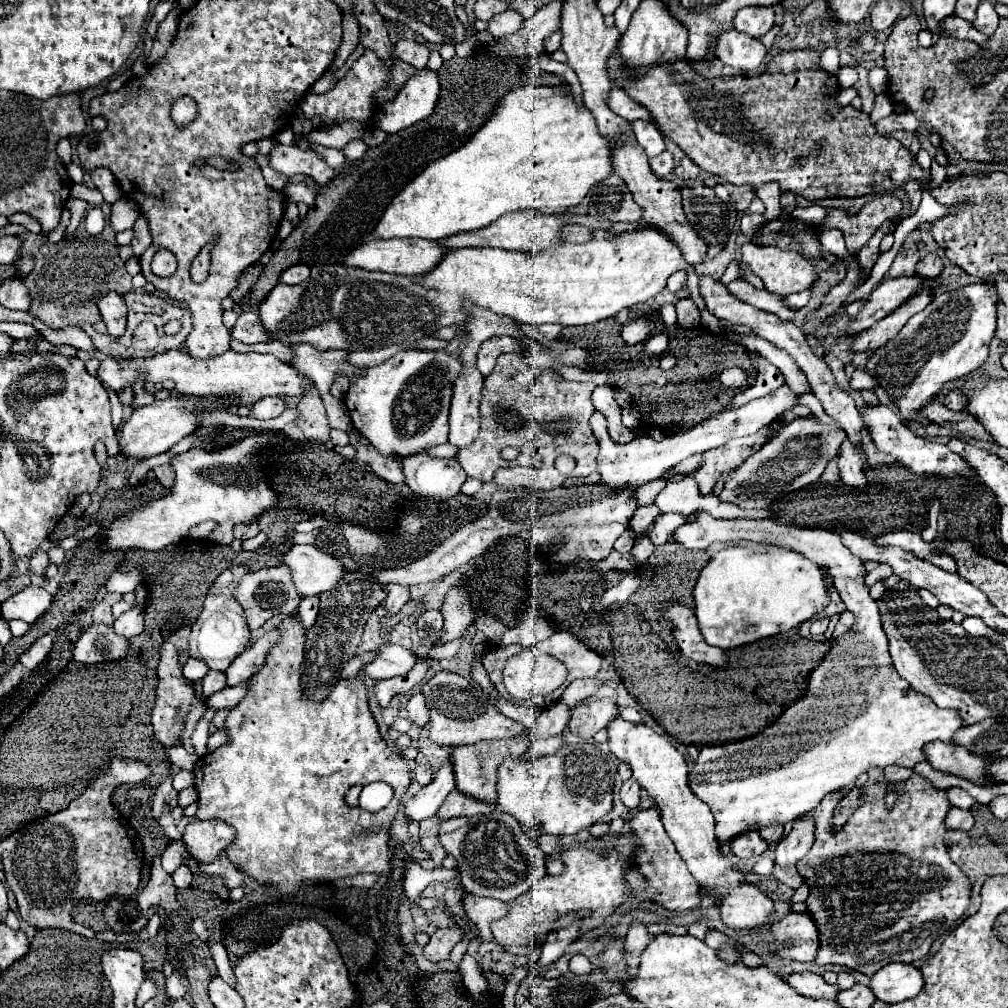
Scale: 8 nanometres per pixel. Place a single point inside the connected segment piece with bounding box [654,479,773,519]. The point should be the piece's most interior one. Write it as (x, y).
(682, 497)

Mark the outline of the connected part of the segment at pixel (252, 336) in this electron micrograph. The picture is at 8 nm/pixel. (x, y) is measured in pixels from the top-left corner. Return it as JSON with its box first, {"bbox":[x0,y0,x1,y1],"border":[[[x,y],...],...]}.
{"bbox":[232,309,270,343],"border":[[[250,309],[250,311],[244,311],[234,329],[232,329],[232,337],[242,341],[242,343],[258,343],[258,341],[270,341],[270,335],[268,331],[264,331],[264,325],[260,323],[260,317],[258,317],[258,311]]]}

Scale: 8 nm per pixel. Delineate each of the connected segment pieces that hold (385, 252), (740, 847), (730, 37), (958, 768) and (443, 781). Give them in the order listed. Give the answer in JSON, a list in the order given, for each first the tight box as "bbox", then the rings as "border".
[{"bbox":[344,239,446,275],"border":[[[376,239],[376,241],[362,243],[356,251],[352,251],[348,257],[344,257],[344,263],[352,265],[352,267],[364,267],[370,271],[386,271],[386,273],[398,273],[398,275],[426,275],[442,261],[442,255],[446,255],[446,249],[440,247],[438,241]]]},{"bbox":[730,831,768,859],"border":[[[748,831],[736,837],[730,847],[732,847],[732,855],[742,857],[742,859],[752,859],[752,857],[762,855],[768,849],[768,843],[760,837],[758,831]]]},{"bbox":[716,27,768,71],"border":[[[734,27],[716,39],[716,57],[734,71],[758,71],[766,55],[768,49],[756,37],[744,35]]]},{"bbox":[924,743,998,785],"border":[[[928,743],[924,747],[926,761],[938,771],[950,771],[952,775],[964,777],[976,785],[998,785],[986,779],[986,759],[972,755],[966,747],[952,745],[952,743]]]},{"bbox":[404,761,456,823],"border":[[[448,761],[444,767],[440,767],[436,771],[436,777],[432,779],[430,785],[422,787],[420,793],[416,793],[414,797],[410,797],[404,803],[406,823],[410,823],[410,821],[424,821],[424,819],[430,819],[432,815],[436,815],[436,811],[444,803],[446,795],[454,787],[456,787],[454,771],[452,771],[452,763]]]}]

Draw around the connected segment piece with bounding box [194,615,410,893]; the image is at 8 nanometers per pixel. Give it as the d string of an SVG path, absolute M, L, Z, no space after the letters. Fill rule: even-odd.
M296 615L286 617L276 629L282 633L278 643L272 645L264 667L252 677L246 697L226 717L230 743L200 757L198 767L194 767L194 783L200 795L196 817L218 819L232 825L236 829L236 839L226 847L226 857L234 865L244 867L246 877L270 885L280 893L296 893L302 885L308 885L304 881L312 879L332 881L358 873L388 875L392 871L388 827L410 785L410 765L384 743L368 707L364 675L358 673L352 679L340 679L332 693L320 703L308 699L300 687L306 643L302 621ZM372 781L390 783L394 789L392 801L378 813L348 807L344 801L346 791L356 783L368 785ZM364 829L376 829L376 833L362 837Z

